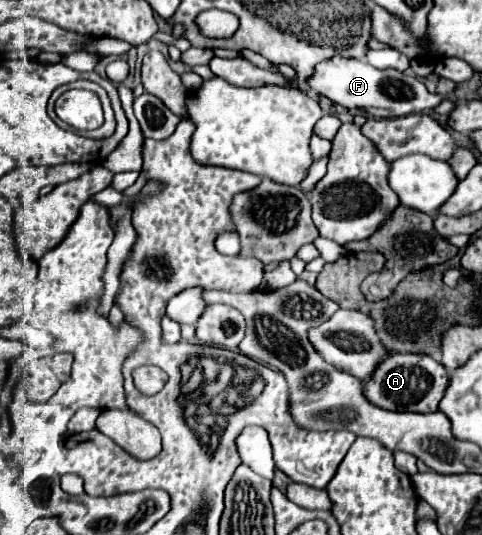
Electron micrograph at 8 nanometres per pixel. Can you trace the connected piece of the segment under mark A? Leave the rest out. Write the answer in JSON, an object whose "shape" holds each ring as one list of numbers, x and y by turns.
{"shape":[[396,353,396,355,386,355,374,369,372,377,364,379,364,395,368,397,370,403,388,411,432,413,438,409,446,385,448,385,448,375,444,365,434,361,430,355]]}

